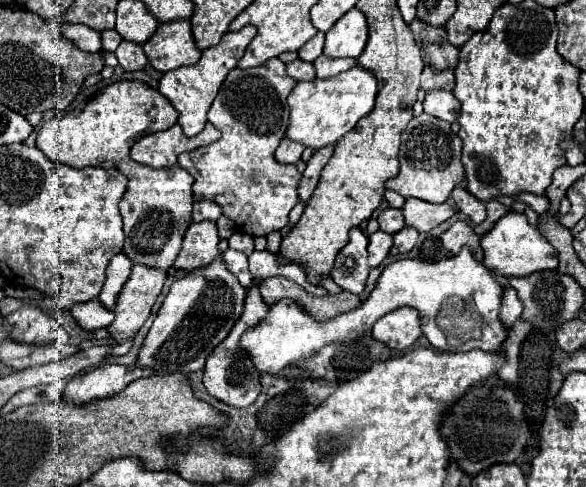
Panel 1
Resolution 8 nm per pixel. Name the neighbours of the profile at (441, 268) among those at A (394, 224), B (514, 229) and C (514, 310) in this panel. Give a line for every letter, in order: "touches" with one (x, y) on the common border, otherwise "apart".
A: apart
B: touches (493, 270)
C: touches (500, 309)

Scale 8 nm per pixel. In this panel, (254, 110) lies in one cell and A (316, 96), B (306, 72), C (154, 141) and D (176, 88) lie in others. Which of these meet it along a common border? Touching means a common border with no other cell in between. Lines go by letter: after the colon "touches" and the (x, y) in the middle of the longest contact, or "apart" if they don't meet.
A: touches (288, 108)
B: touches (289, 75)
C: touches (203, 145)
D: touches (217, 92)

